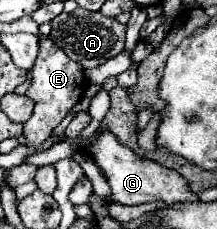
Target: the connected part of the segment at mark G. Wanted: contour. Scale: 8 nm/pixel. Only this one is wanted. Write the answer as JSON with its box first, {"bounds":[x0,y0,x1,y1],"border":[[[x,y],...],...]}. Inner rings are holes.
{"bounds":[90,132,198,204],"border":[[[102,132],[98,136],[98,140],[92,144],[90,148],[94,162],[100,166],[100,170],[106,174],[108,184],[112,186],[112,200],[120,202],[120,204],[144,204],[144,202],[166,202],[166,204],[174,204],[174,202],[194,202],[198,200],[198,196],[188,188],[186,180],[182,176],[178,176],[178,172],[164,168],[152,160],[146,158],[138,158],[134,152],[130,152],[126,146],[118,144],[118,140],[114,140],[114,136],[110,136],[110,132]]]}

